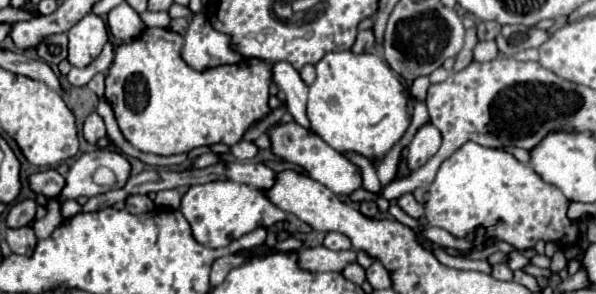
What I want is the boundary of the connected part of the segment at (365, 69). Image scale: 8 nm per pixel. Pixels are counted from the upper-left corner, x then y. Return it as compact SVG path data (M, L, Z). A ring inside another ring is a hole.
M328 52L316 62L316 80L308 94L308 118L314 134L338 152L384 158L406 132L412 120L412 106L400 80L384 58L376 54Z

